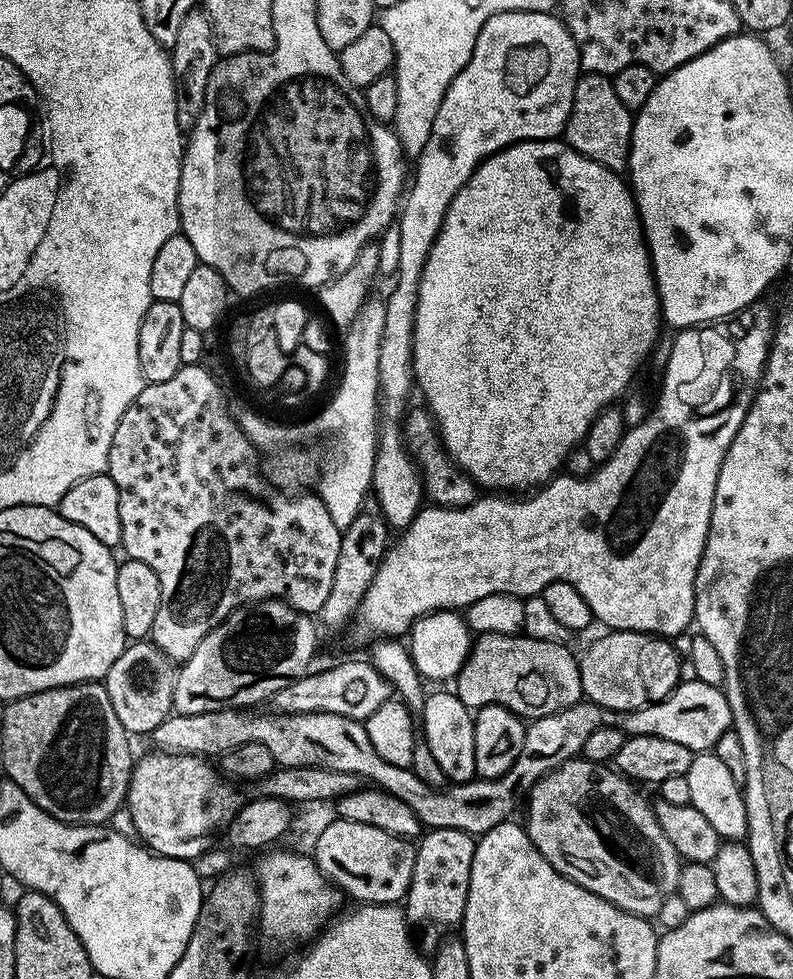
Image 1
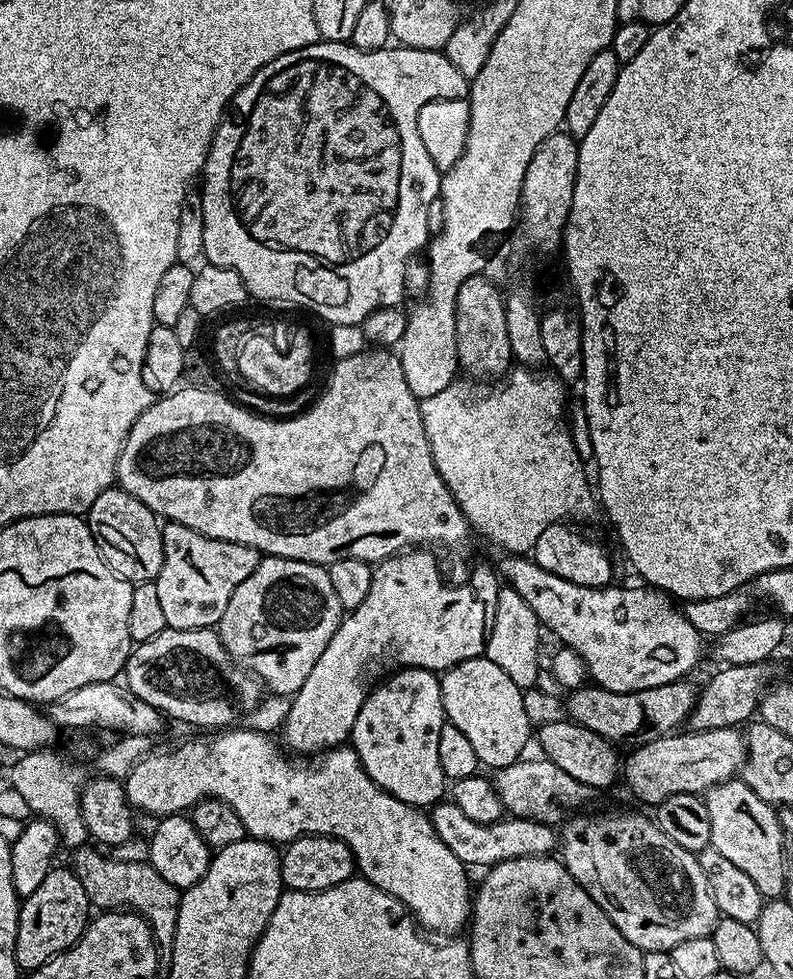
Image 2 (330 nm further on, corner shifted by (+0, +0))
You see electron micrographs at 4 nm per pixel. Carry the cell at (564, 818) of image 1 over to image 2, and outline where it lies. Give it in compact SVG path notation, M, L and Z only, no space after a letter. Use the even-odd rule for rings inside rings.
M592 812L589 816L580 816L584 814L576 814L573 820L565 819L563 821L564 829L561 827L558 832L558 852L562 857L562 862L566 866L566 870L574 877L582 886L582 890L586 890L586 894L590 894L590 898L594 898L594 902L598 902L598 906L610 918L610 922L614 922L614 926L618 926L620 933L628 939L635 948L641 952L667 952L671 953L674 946L678 946L682 942L686 942L690 938L702 938L703 936L711 936L712 931L716 929L716 921L721 919L720 911L716 908L714 898L708 892L706 886L706 878L702 875L702 866L698 866L696 861L697 853L690 850L682 850L682 846L678 846L678 842L674 842L670 838L666 838L666 834L662 834L662 830L656 825L655 819L639 816L636 812Z

